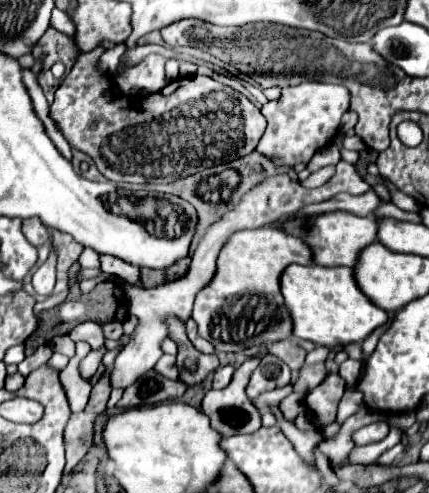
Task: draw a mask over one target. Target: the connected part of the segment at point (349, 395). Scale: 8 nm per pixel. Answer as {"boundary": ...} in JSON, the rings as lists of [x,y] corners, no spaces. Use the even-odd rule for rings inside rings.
{"boundary":[[[351,386],[351,390],[347,388],[347,392],[343,394],[341,402],[339,402],[339,412],[337,412],[337,422],[343,424],[349,416],[353,416],[359,410],[359,404],[363,404],[363,394],[357,386]]]}

